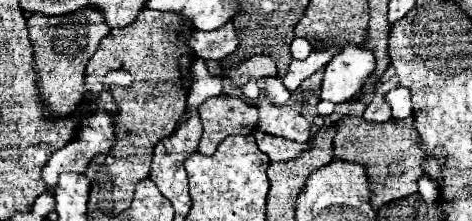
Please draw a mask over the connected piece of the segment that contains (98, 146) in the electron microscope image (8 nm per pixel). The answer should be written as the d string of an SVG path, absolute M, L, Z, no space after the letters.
M105 86L105 92L97 96L97 108L79 124L79 128L75 130L75 138L73 142L69 142L65 148L59 148L51 160L45 164L43 168L43 180L47 186L55 186L59 182L59 174L63 172L77 172L77 174L85 174L87 166L91 164L91 160L97 154L109 154L111 148L115 146L115 124L113 124L113 114L119 112L117 104L109 92L109 86Z

